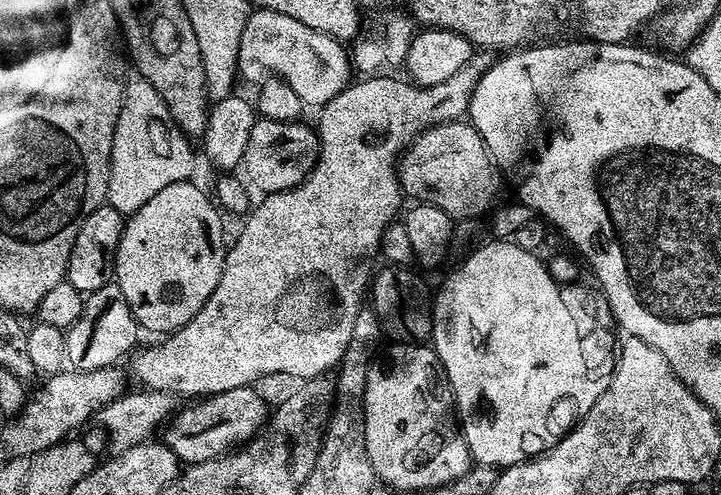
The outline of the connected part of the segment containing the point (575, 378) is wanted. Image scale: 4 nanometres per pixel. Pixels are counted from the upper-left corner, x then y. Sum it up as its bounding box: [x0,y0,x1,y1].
[431,240,614,462]

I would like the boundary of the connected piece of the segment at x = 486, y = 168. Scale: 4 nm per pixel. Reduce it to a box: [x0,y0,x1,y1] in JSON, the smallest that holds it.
[402,126,510,220]

